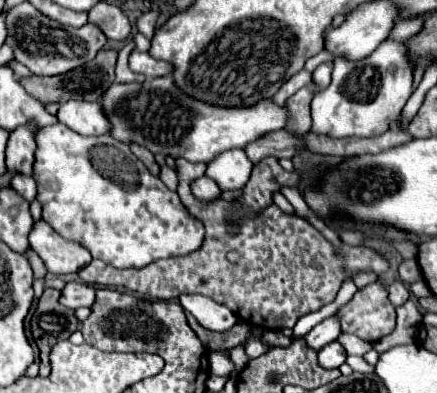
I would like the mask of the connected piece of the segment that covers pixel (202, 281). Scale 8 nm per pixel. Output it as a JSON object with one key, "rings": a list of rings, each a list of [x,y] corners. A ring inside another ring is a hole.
{"rings":[[[176,158],[176,174],[178,174],[178,196],[184,202],[184,206],[204,222],[206,228],[206,238],[204,238],[204,246],[192,254],[186,256],[178,256],[178,258],[168,258],[168,260],[158,260],[154,264],[148,264],[146,268],[138,268],[138,270],[118,270],[102,260],[92,260],[86,268],[82,268],[78,272],[80,280],[90,284],[95,288],[108,287],[120,288],[128,290],[128,292],[138,293],[149,300],[174,300],[182,294],[194,294],[200,292],[208,298],[212,298],[218,304],[228,306],[230,310],[234,310],[234,314],[254,326],[254,328],[266,328],[266,330],[282,330],[282,328],[294,328],[294,324],[298,322],[300,316],[308,314],[308,312],[316,312],[322,306],[330,304],[342,282],[346,278],[352,278],[358,272],[374,272],[378,276],[382,276],[388,270],[388,262],[362,246],[348,246],[344,242],[340,242],[338,248],[332,246],[330,240],[326,240],[312,224],[308,224],[306,220],[300,220],[296,214],[286,214],[282,212],[276,204],[270,204],[268,208],[264,208],[262,212],[258,212],[258,216],[242,216],[238,218],[236,230],[228,232],[228,222],[224,220],[230,214],[230,204],[228,200],[198,200],[192,196],[190,184],[204,176],[206,172],[206,164],[202,162],[188,162],[182,158]]]}

